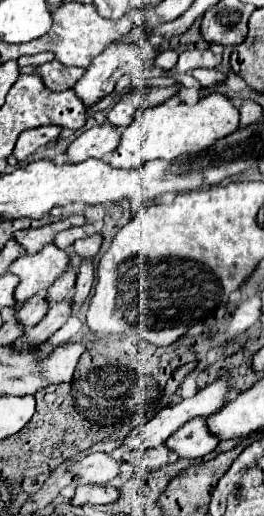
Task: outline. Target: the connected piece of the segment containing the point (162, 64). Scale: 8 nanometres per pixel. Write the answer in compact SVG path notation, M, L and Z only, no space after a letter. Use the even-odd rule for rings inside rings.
M164 50L155 59L154 65L164 69L170 70L178 61L179 54L174 50Z

